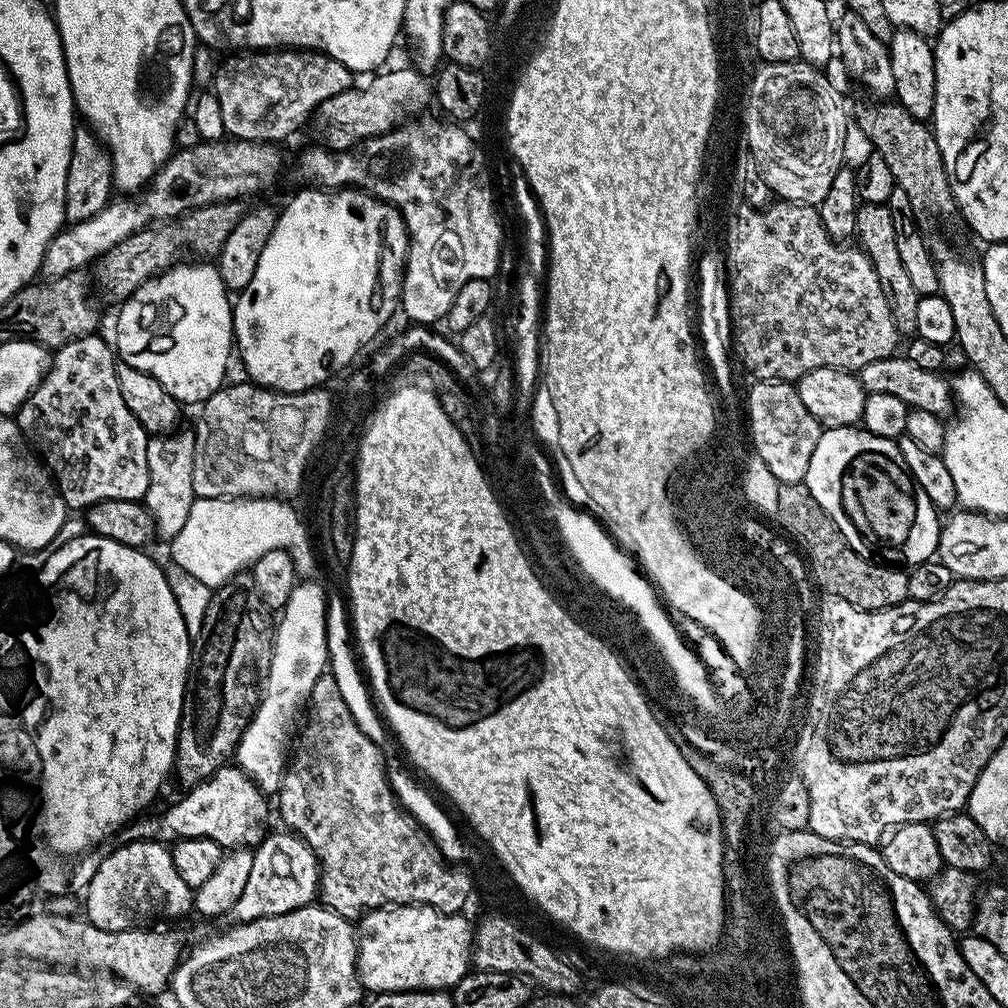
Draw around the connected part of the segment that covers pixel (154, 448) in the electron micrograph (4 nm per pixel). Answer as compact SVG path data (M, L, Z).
M173 430L167 434L156 434L148 441L146 462L150 470L150 486L143 503L152 511L157 533L171 538L179 534L197 500L194 490L195 431Z

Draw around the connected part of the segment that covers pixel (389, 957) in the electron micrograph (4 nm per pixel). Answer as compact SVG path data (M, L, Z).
M397 904L387 908L375 908L358 921L357 967L360 982L369 993L381 992L439 992L451 990L468 975L473 967L472 946L474 924L464 914L449 914L431 908L429 904Z

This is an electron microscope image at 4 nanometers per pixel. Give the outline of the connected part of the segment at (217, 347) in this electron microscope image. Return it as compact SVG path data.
M177 262L174 267L138 286L130 299L119 305L120 317L116 320L114 348L123 363L158 378L158 382L162 382L162 386L166 386L168 393L178 402L203 402L226 384L224 375L228 372L228 359L234 356L233 301L230 299L230 289L224 285L220 269L215 263L184 263Z

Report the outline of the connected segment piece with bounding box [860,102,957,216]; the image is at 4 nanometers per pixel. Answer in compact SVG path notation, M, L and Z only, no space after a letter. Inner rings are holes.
M876 102L873 108L861 110L860 128L876 147L873 148L875 155L886 158L897 188L906 190L906 198L910 198L910 206L917 214L929 212L932 216L944 216L947 212L957 211L946 166L942 162L942 150L938 150L936 136L925 121L914 118L895 102Z

